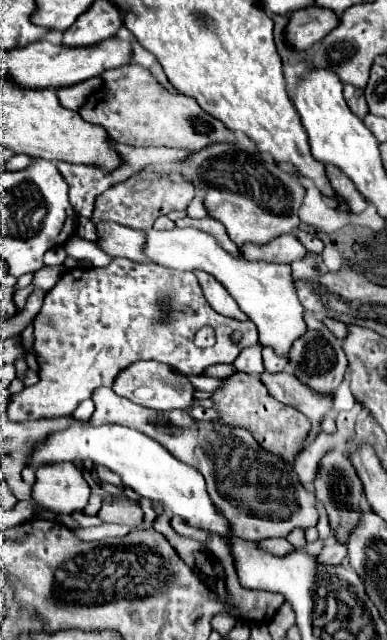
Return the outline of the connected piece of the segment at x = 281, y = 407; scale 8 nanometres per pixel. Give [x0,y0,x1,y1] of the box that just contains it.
[213,375,311,461]

